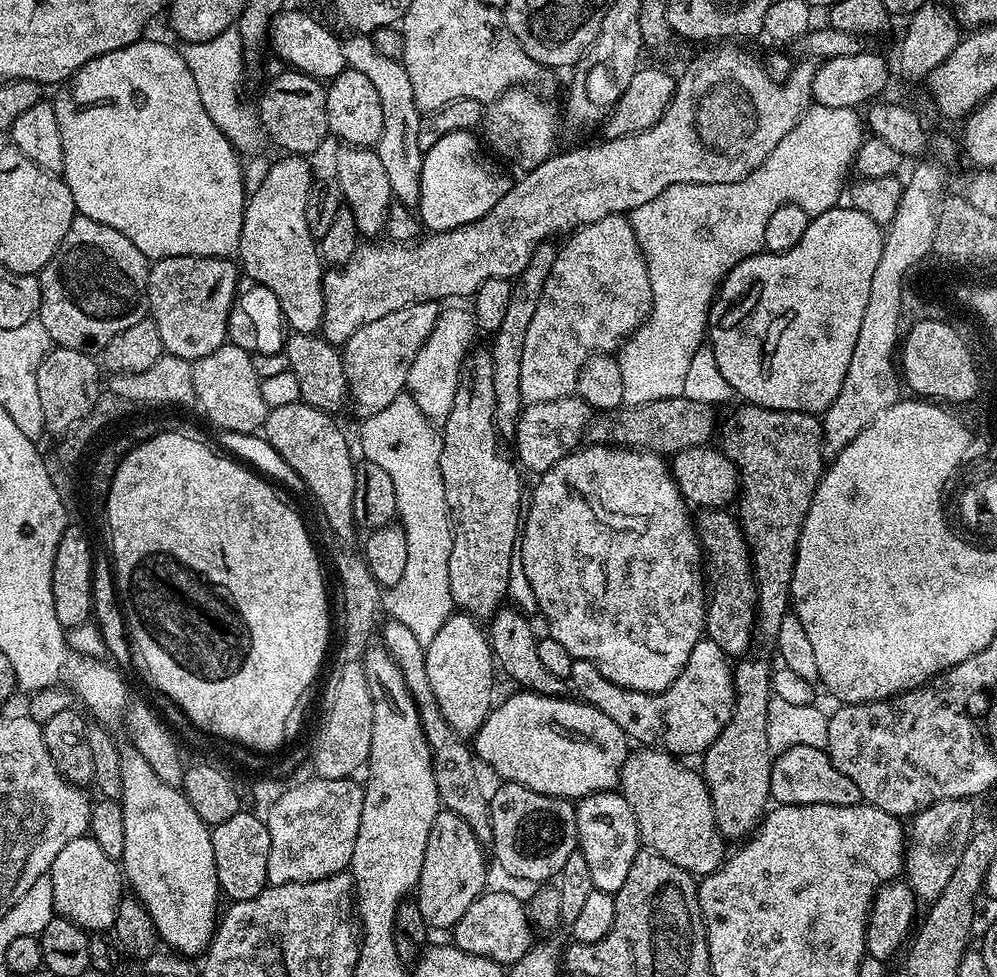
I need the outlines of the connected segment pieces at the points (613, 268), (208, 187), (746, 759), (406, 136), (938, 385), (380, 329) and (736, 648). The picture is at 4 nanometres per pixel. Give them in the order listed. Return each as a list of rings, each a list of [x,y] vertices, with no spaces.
[[[609,214],[597,220],[589,219],[587,223],[564,245],[559,245],[538,310],[534,310],[534,318],[530,318],[530,330],[526,330],[526,342],[522,345],[520,399],[525,405],[573,395],[584,363],[597,354],[615,353],[652,311],[650,278],[631,219],[624,214]]]
[[[145,38],[133,39],[132,43],[124,45],[118,50],[110,50],[109,52],[101,52],[98,58],[93,60],[85,60],[81,68],[76,69],[76,73],[67,77],[63,81],[60,93],[54,97],[56,113],[58,114],[58,126],[62,130],[62,150],[64,151],[64,171],[62,178],[70,186],[70,194],[74,194],[74,202],[76,203],[76,211],[79,215],[86,218],[94,218],[94,222],[110,226],[114,230],[118,230],[122,234],[126,234],[126,238],[130,238],[130,242],[134,242],[134,246],[138,246],[138,250],[142,250],[142,254],[152,260],[161,260],[164,256],[219,256],[228,258],[233,255],[240,247],[240,235],[242,234],[242,222],[244,221],[244,205],[246,203],[246,191],[244,192],[244,176],[240,173],[240,160],[237,149],[222,134],[222,130],[218,126],[214,126],[214,122],[210,118],[210,114],[206,114],[206,110],[202,106],[202,98],[198,95],[198,85],[194,82],[194,74],[190,74],[190,66],[186,66],[184,61],[184,53],[179,47],[171,48],[168,44],[163,44],[160,40],[144,40]]]
[[[741,659],[732,673],[732,685],[736,687],[736,711],[722,734],[718,734],[716,741],[702,756],[702,775],[714,806],[716,829],[728,842],[742,839],[761,823],[772,795],[770,782],[774,756],[768,747],[766,718],[770,693],[773,691],[773,669],[768,668],[764,660],[748,659]]]
[[[352,34],[352,36],[347,41],[346,39],[343,41],[343,49],[344,49],[344,63],[347,67],[353,68],[354,70],[358,70],[362,74],[366,74],[366,78],[370,78],[370,82],[374,82],[374,90],[378,90],[378,102],[382,102],[382,134],[380,135],[380,140],[374,146],[374,151],[378,153],[380,156],[380,161],[382,162],[382,166],[386,170],[386,178],[390,178],[390,190],[392,191],[393,197],[399,203],[406,204],[409,206],[416,206],[420,203],[420,175],[422,174],[422,166],[424,165],[424,152],[418,146],[418,134],[420,133],[420,126],[422,123],[422,113],[419,108],[416,107],[416,103],[414,102],[414,90],[410,87],[410,78],[406,74],[406,70],[404,69],[403,63],[399,59],[392,59],[390,57],[383,57],[382,54],[378,52],[375,48],[373,41],[369,39],[367,35],[364,34]]]
[[[920,321],[907,329],[902,340],[902,376],[906,384],[916,384],[916,388],[920,388],[920,396],[924,392],[936,392],[936,396],[960,400],[960,396],[972,396],[972,388],[976,388],[976,375],[972,364],[968,364],[964,348],[960,348],[960,339],[952,336],[942,322]]]
[[[421,300],[402,310],[394,310],[394,314],[386,314],[366,326],[354,330],[354,334],[350,334],[348,341],[342,345],[342,355],[350,404],[356,407],[357,417],[373,416],[378,414],[378,410],[386,410],[386,406],[390,406],[390,402],[394,402],[394,398],[398,398],[405,391],[410,368],[414,364],[418,352],[422,350],[423,344],[430,338],[441,311],[439,303]]]
[[[706,508],[697,515],[694,527],[698,533],[698,539],[702,545],[703,555],[708,560],[708,572],[706,580],[710,585],[710,599],[706,604],[706,632],[723,652],[729,657],[740,658],[752,644],[752,631],[758,628],[758,601],[756,599],[756,573],[752,571],[752,551],[748,549],[748,539],[745,538],[743,530],[740,529],[739,519],[731,516],[731,511],[723,508]]]

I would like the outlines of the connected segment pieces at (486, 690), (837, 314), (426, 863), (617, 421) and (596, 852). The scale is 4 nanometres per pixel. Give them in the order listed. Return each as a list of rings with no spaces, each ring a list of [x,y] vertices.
[[[453,614],[442,626],[442,630],[438,630],[438,634],[434,634],[434,642],[427,644],[425,662],[430,687],[434,692],[434,698],[437,699],[442,718],[460,737],[475,737],[476,732],[482,727],[484,720],[494,707],[494,699],[492,700],[494,657],[485,629],[470,616]]]
[[[837,206],[821,216],[811,217],[806,234],[794,246],[785,252],[761,251],[755,256],[747,256],[732,267],[724,277],[724,283],[708,309],[708,327],[706,340],[714,350],[714,358],[718,358],[718,368],[722,376],[730,382],[733,393],[741,396],[741,401],[756,404],[760,408],[777,408],[779,412],[811,412],[822,414],[838,398],[838,390],[842,390],[842,382],[846,378],[846,370],[850,370],[850,358],[854,354],[854,346],[858,342],[858,330],[862,330],[862,314],[866,314],[866,302],[870,298],[870,282],[874,278],[874,270],[878,266],[878,258],[882,254],[884,236],[881,225],[875,224],[866,214],[851,206]]]
[[[441,810],[434,818],[434,827],[426,842],[426,854],[422,858],[420,880],[414,889],[414,902],[420,907],[422,918],[429,929],[451,930],[455,928],[462,918],[462,914],[466,914],[466,910],[470,910],[470,906],[476,901],[477,896],[485,891],[484,883],[488,880],[488,864],[484,861],[483,850],[485,852],[482,844],[476,839],[474,830],[458,814]]]
[[[684,395],[658,402],[621,406],[607,414],[597,415],[589,423],[586,436],[592,444],[672,454],[677,450],[698,448],[711,441],[708,439],[716,428],[716,416],[712,412],[715,412],[713,405],[688,400]]]
[[[616,790],[581,796],[575,810],[578,851],[590,865],[593,889],[615,894],[622,890],[622,882],[626,882],[626,874],[630,874],[634,858],[642,851],[640,828],[636,825],[634,810],[630,810],[630,802],[626,802],[626,798]]]

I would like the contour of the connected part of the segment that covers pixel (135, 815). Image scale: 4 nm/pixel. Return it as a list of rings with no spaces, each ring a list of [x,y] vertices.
[[[124,746],[119,751],[122,778],[119,801],[122,822],[126,822],[123,879],[150,914],[157,937],[184,956],[199,957],[212,942],[218,920],[216,899],[222,896],[209,825],[198,818],[179,787],[162,782],[154,774],[150,762],[136,748]]]

